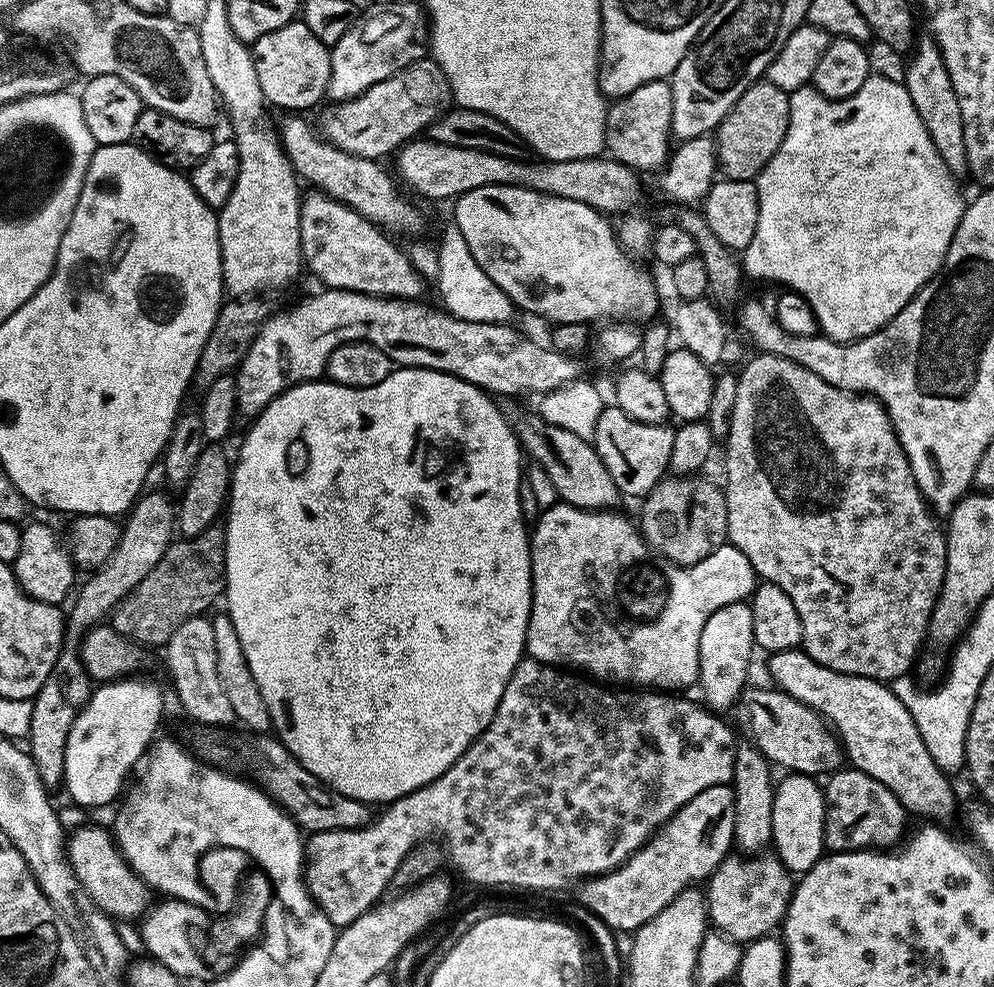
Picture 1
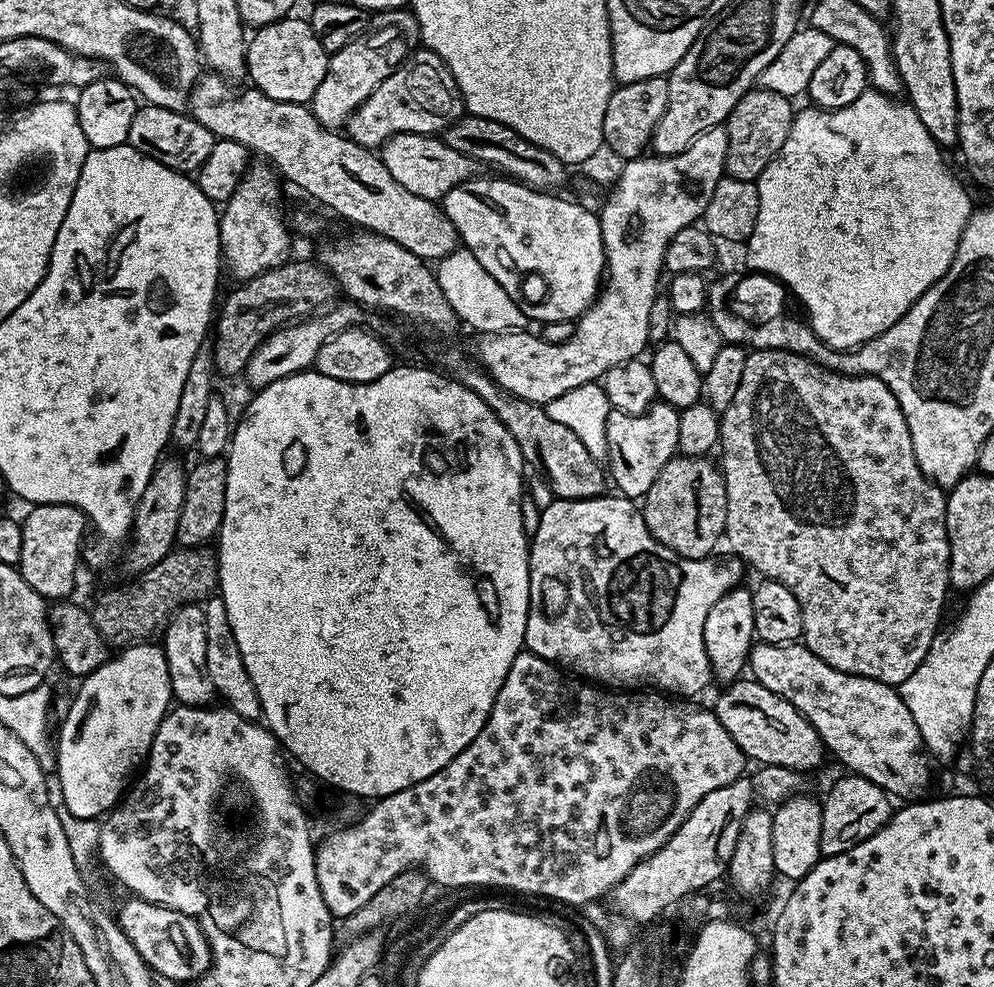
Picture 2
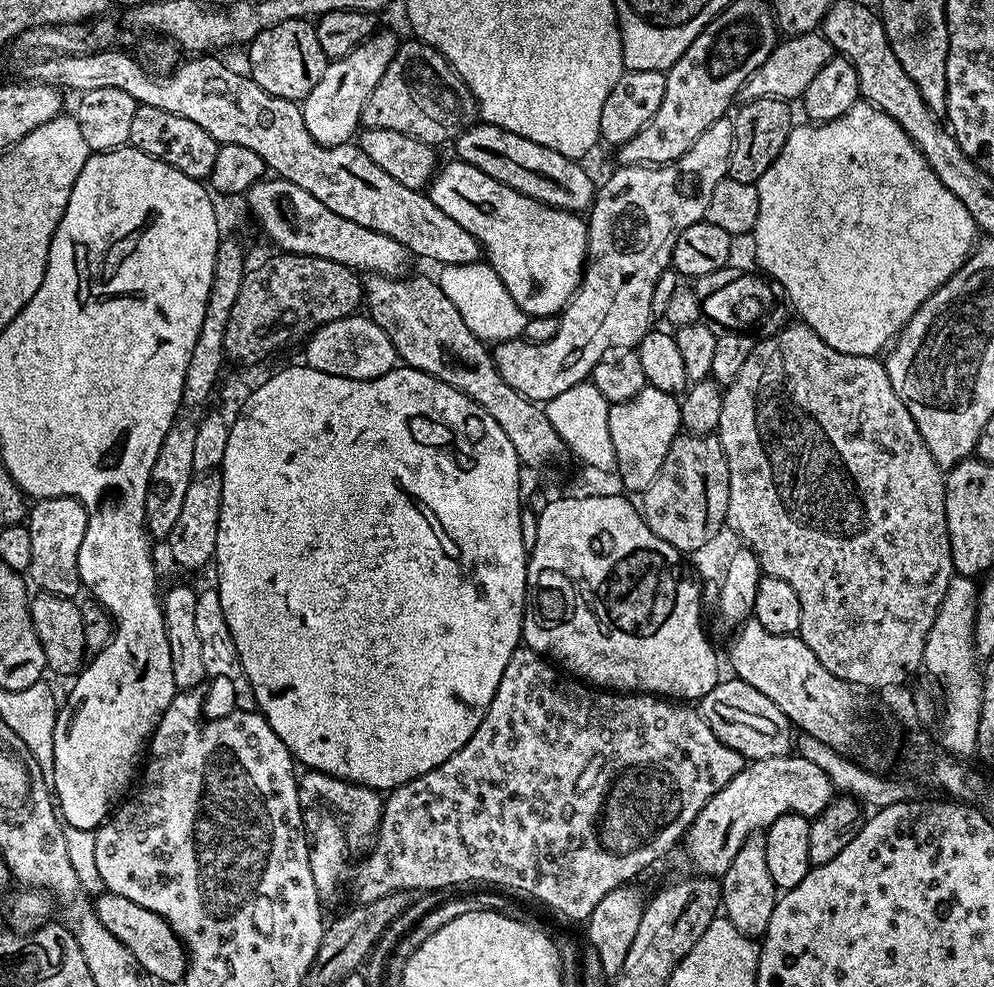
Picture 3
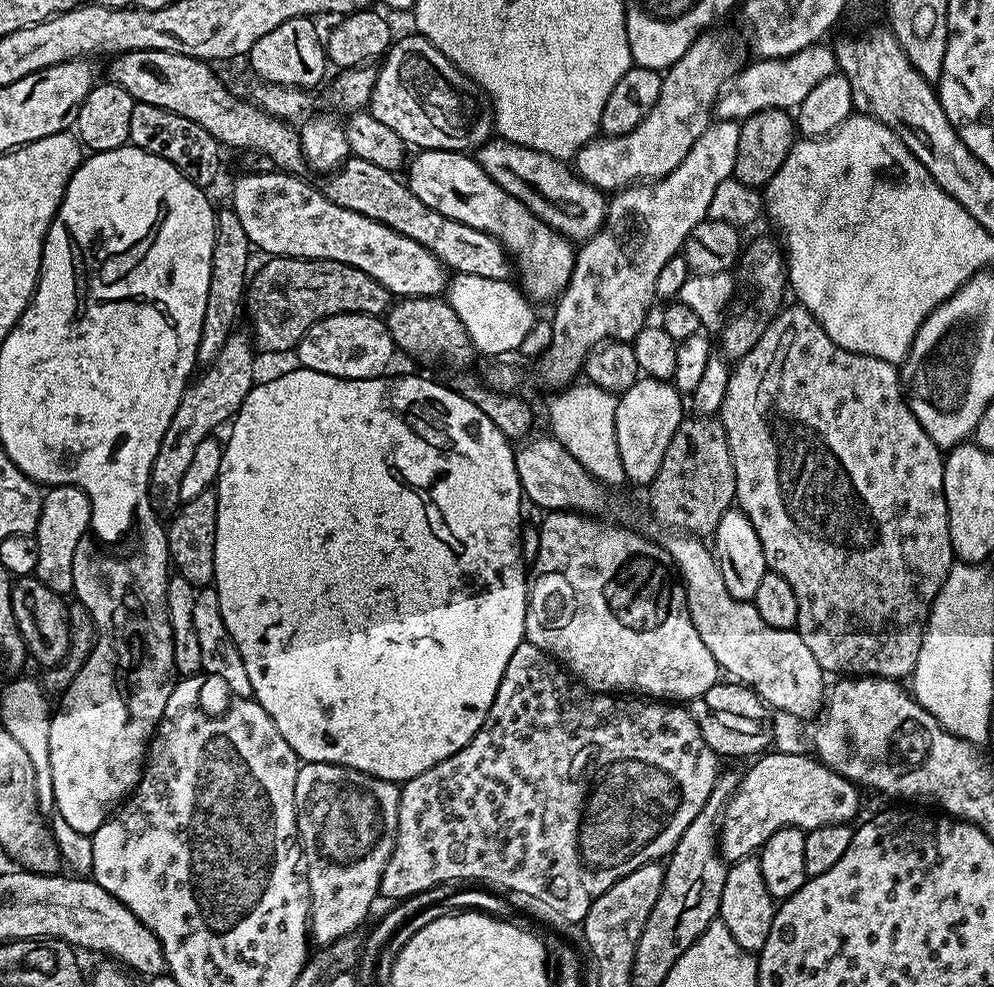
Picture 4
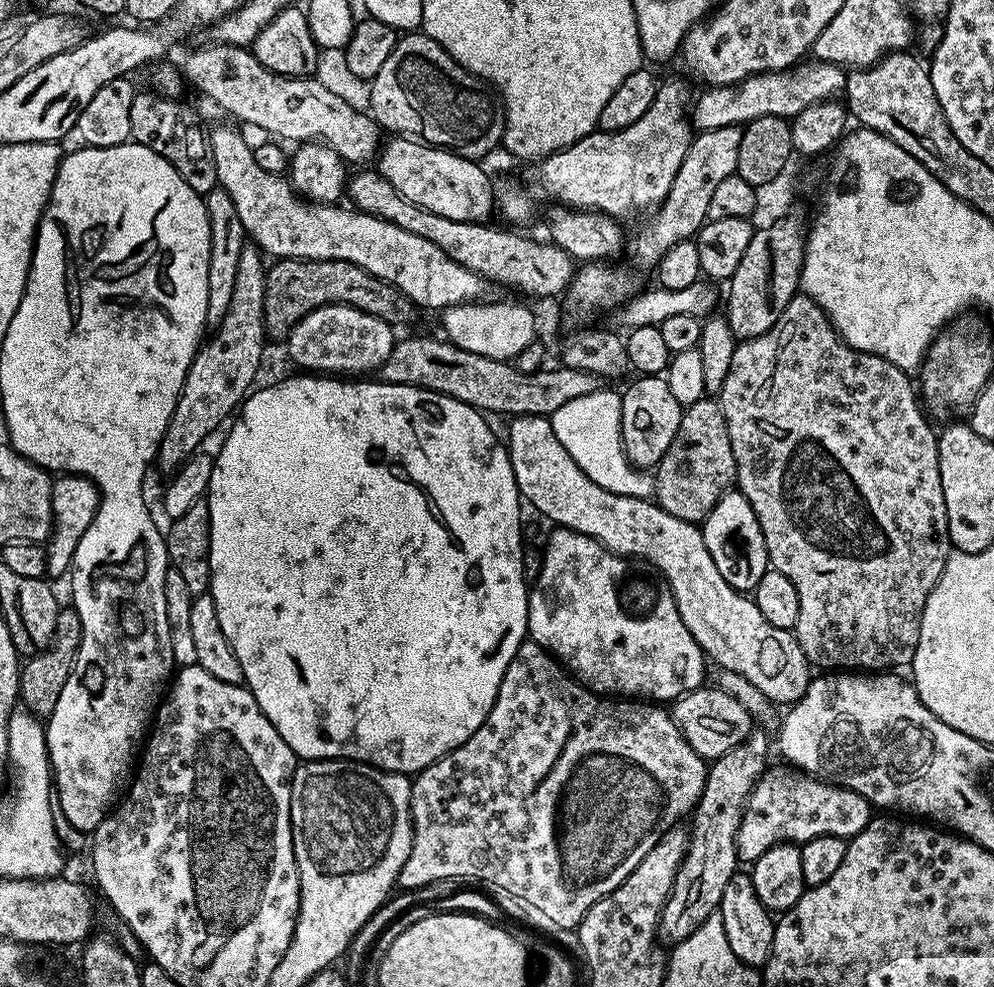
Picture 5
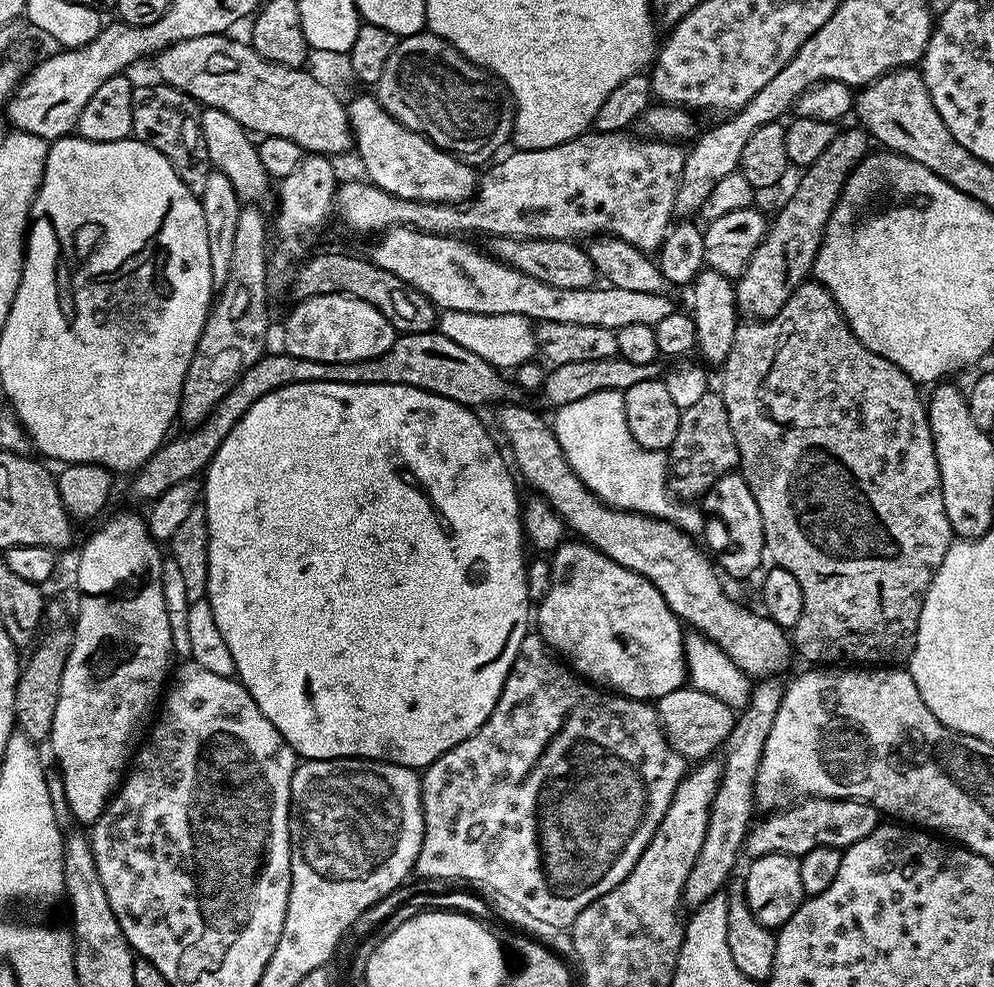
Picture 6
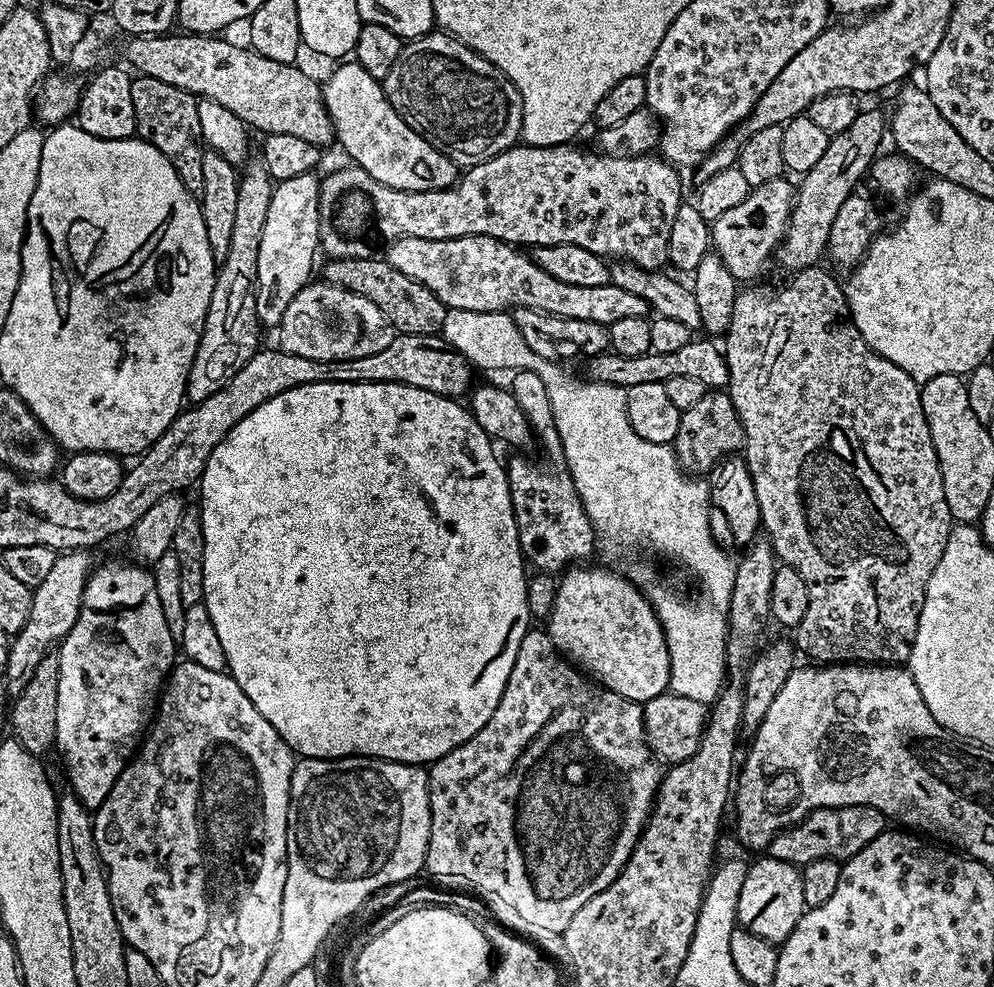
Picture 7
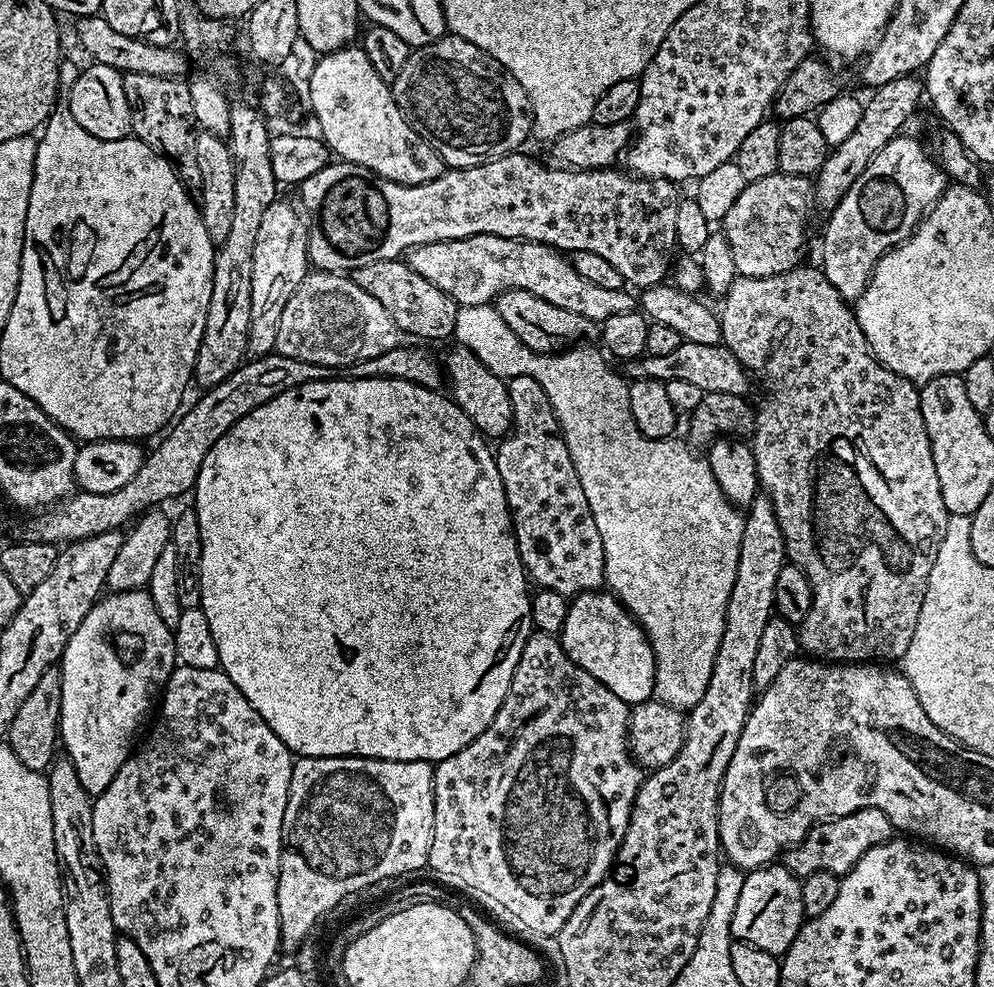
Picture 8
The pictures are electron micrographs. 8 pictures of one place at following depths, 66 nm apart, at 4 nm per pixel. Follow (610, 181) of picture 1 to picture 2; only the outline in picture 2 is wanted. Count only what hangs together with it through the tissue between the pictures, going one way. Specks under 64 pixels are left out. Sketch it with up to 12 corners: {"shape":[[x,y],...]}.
{"shape":[[394,134],[380,161],[437,202],[482,165],[439,135]]}

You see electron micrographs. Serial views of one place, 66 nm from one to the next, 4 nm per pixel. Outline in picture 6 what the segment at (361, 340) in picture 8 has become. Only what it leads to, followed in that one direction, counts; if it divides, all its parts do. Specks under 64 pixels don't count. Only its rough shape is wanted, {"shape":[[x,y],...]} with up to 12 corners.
{"shape":[[296,300],[282,348],[314,362],[386,354],[396,327],[370,302]]}

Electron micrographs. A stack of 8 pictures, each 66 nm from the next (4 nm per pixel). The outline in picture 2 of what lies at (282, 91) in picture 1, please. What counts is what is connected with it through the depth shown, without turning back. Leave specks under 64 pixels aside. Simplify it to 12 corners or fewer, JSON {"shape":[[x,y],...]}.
{"shape":[[307,19],[251,33],[246,76],[278,102],[308,104],[329,53]]}

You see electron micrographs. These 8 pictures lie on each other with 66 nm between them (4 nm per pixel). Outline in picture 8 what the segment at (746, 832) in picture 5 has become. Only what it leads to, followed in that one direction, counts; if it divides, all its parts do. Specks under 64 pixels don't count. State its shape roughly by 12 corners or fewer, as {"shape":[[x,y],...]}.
{"shape":[[882,810],[814,825],[782,853],[801,878],[841,877],[893,839]]}

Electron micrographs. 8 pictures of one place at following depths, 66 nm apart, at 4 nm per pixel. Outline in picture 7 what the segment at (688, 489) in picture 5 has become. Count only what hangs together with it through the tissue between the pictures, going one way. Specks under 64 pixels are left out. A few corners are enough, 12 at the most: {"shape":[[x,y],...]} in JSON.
{"shape":[[706,390],[680,413],[676,461],[711,473],[744,446],[734,402]]}

